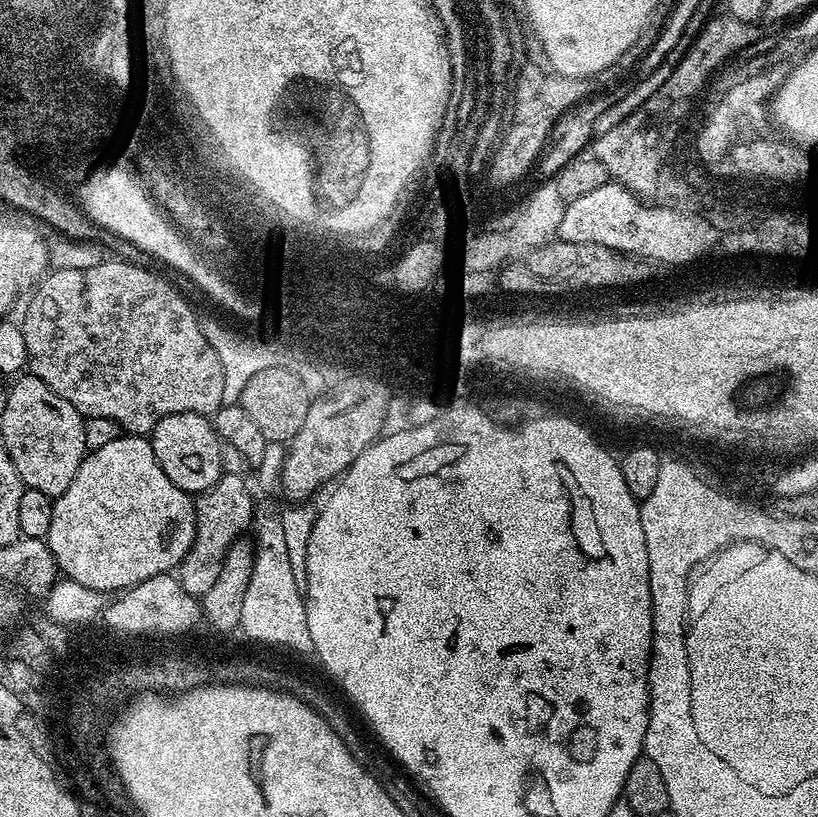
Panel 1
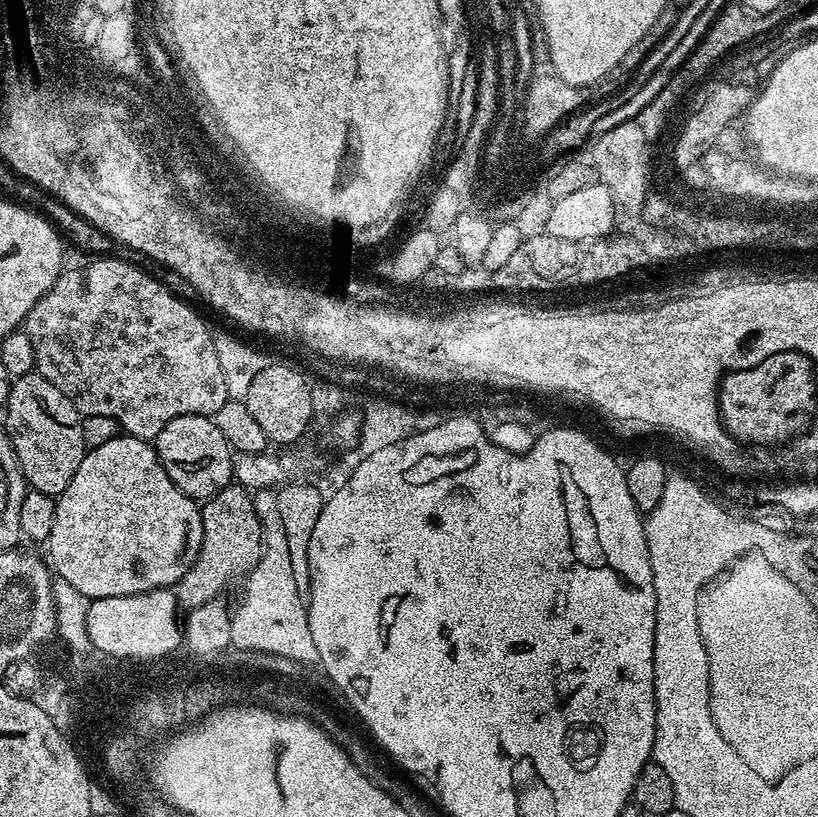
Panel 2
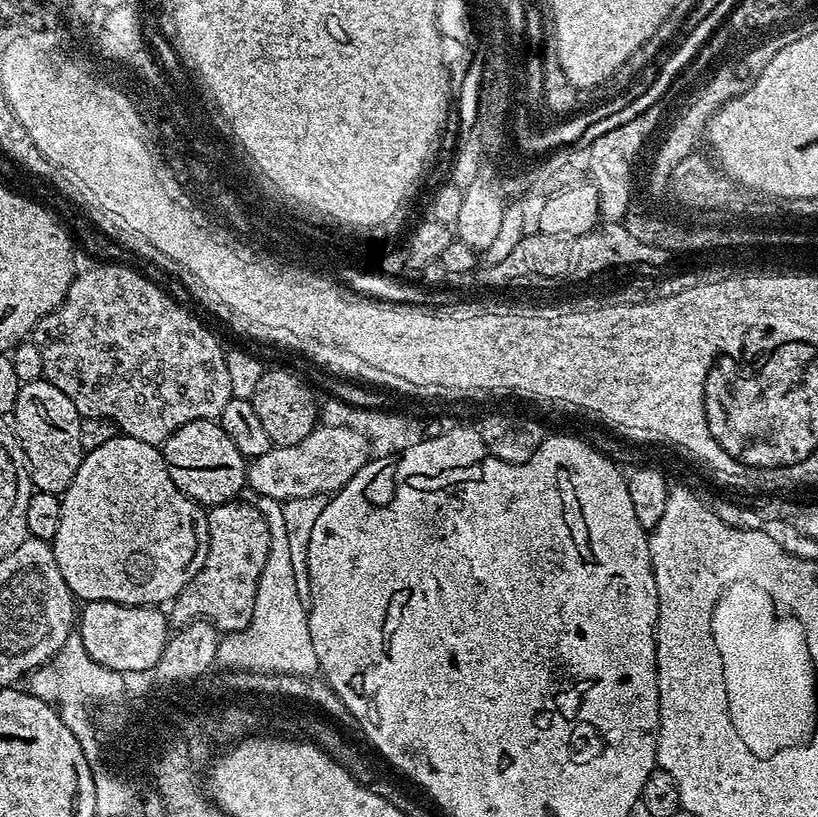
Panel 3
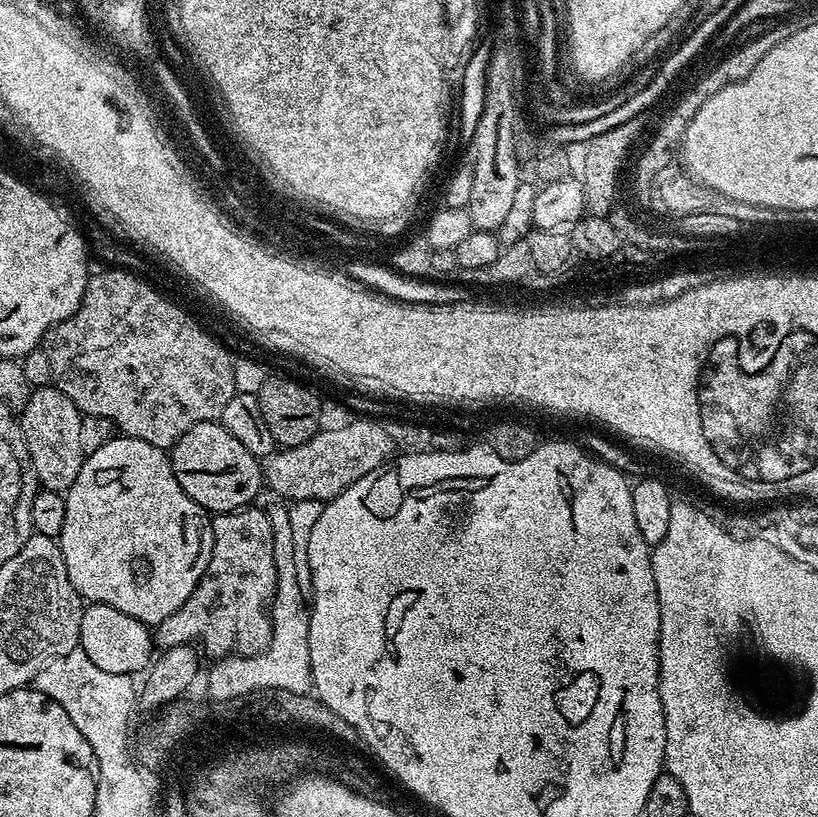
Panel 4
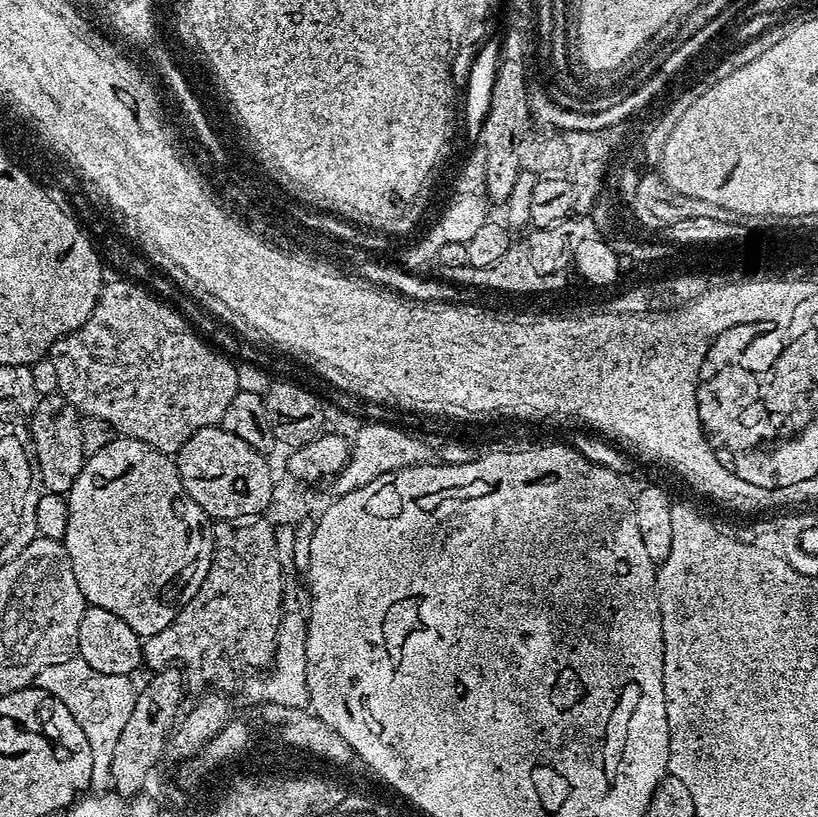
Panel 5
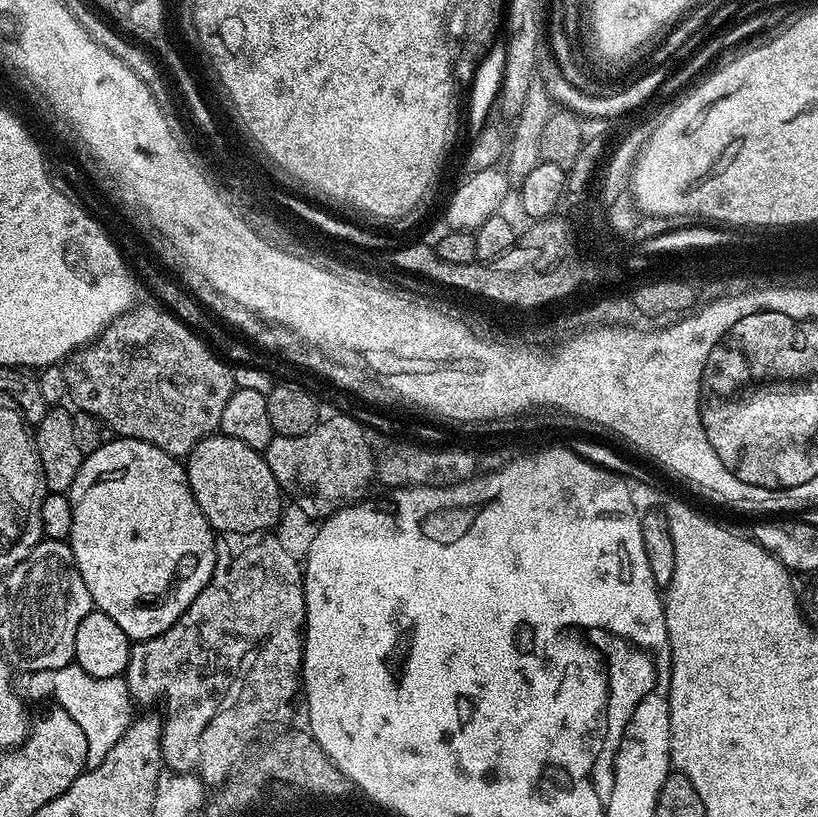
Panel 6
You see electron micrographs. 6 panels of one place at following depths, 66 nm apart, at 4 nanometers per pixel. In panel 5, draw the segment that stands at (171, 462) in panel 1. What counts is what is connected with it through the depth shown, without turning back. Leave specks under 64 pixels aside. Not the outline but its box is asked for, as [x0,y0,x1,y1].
[174,426,274,521]

